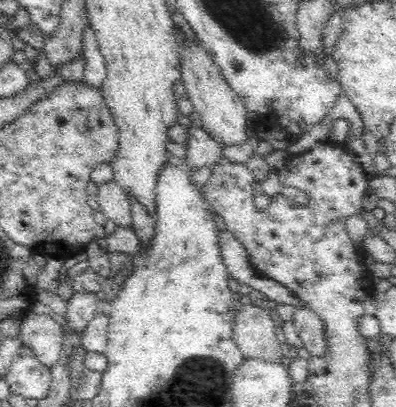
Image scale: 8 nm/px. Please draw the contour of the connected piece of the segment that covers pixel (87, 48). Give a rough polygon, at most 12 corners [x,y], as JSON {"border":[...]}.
{"border":[[88,23],[82,38],[83,83],[99,89],[107,78],[105,60]]}

